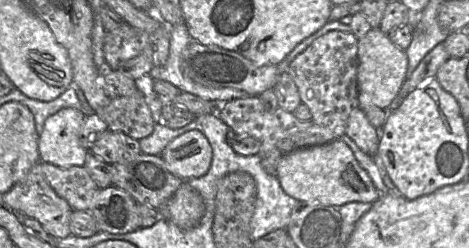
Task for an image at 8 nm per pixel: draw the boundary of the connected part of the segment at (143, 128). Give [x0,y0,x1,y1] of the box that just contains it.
[95,90,156,141]

